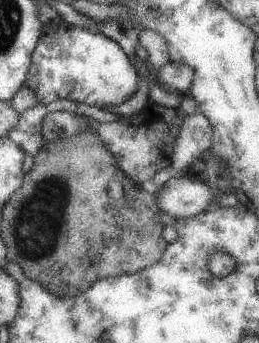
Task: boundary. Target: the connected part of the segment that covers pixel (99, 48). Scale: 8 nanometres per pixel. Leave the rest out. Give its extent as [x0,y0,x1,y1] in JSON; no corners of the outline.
[25,19,140,109]

